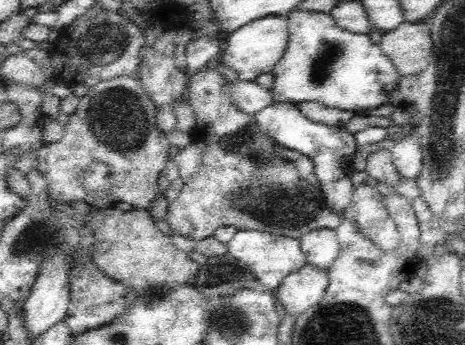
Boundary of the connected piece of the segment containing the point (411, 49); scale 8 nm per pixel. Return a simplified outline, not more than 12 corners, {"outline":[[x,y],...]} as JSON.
{"outline":[[427,19],[405,20],[379,47],[400,76],[430,66]]}

